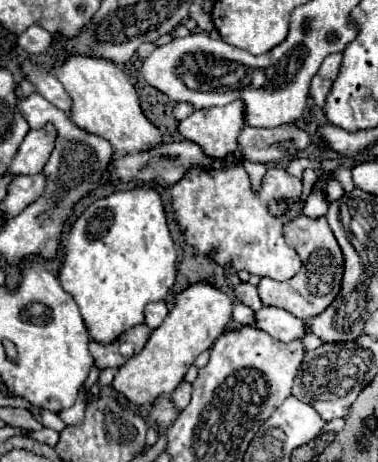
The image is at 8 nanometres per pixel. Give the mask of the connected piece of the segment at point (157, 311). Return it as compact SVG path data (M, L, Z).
M151 302L151 304L147 304L145 306L145 324L151 328L151 330L155 330L163 320L165 320L165 316L167 316L167 306L165 306L165 302Z

